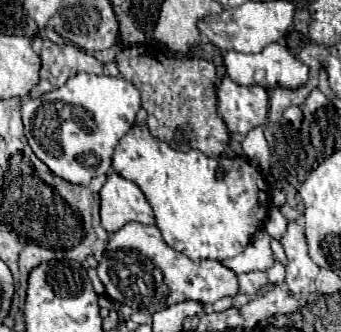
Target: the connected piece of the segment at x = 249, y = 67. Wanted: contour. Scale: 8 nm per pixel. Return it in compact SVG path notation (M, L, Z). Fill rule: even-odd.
M271 43L269 47L265 47L261 53L237 53L237 51L227 51L225 53L225 67L229 77L237 83L237 85L265 85L265 89L273 89L277 85L281 87L303 87L309 79L309 67L305 67L305 63L301 63L287 47L279 45L279 43Z

